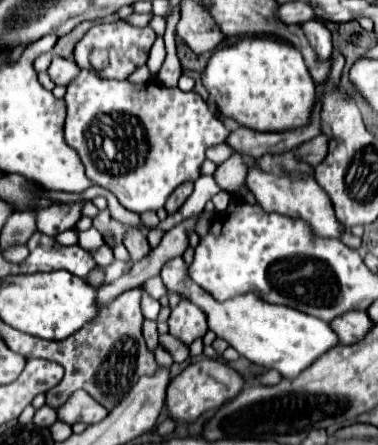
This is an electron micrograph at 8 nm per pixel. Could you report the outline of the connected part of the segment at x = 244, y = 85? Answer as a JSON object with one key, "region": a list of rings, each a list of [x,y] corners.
{"region":[[[242,36],[232,44],[218,46],[202,72],[202,84],[222,114],[234,118],[240,126],[262,132],[304,126],[316,98],[316,84],[302,54],[290,44],[258,36]]]}

